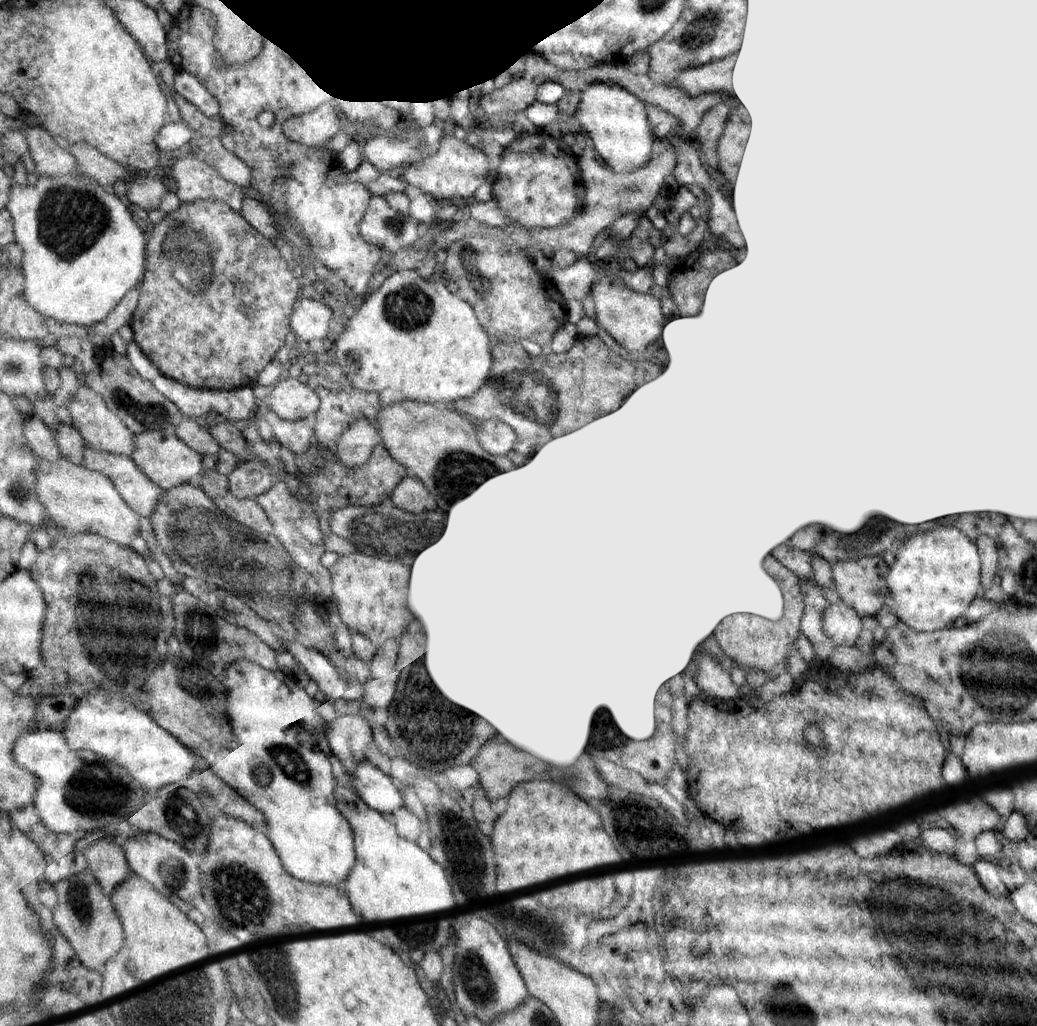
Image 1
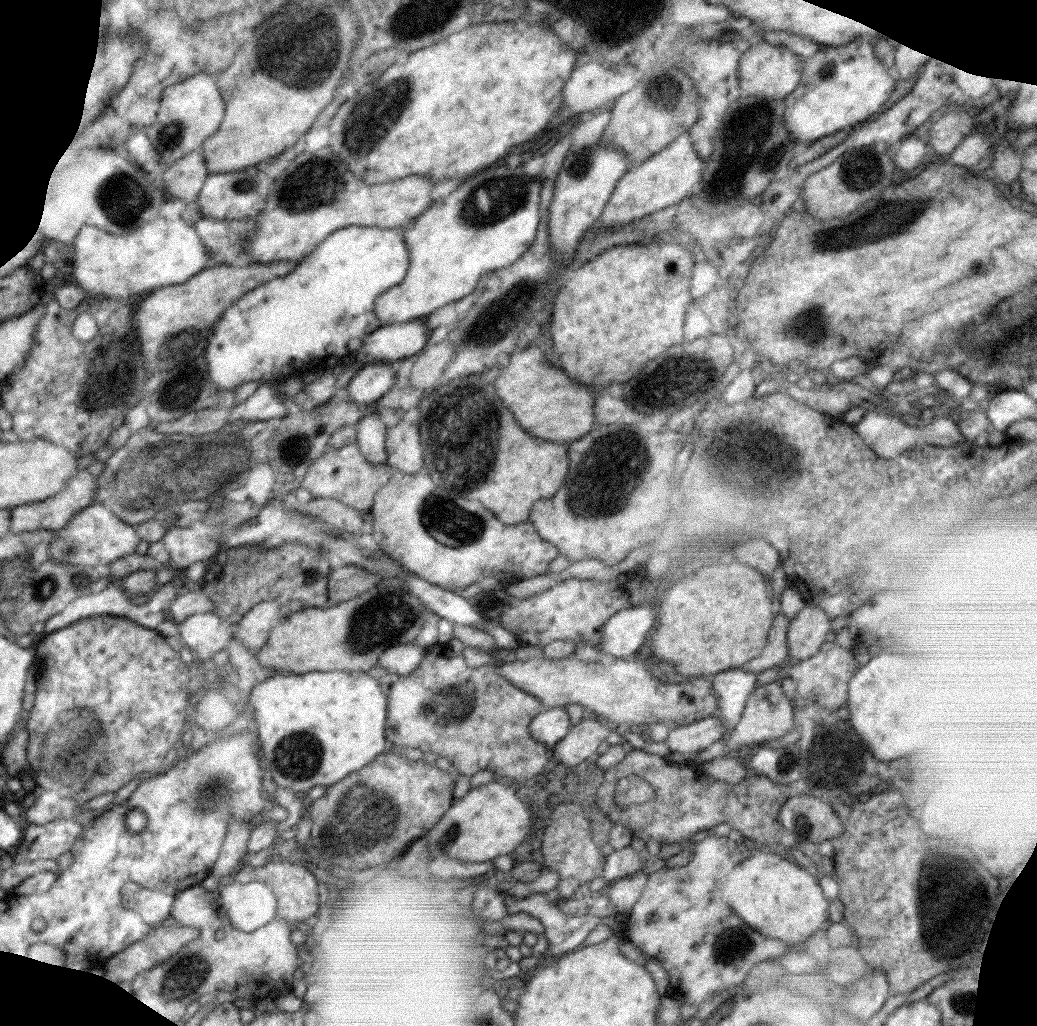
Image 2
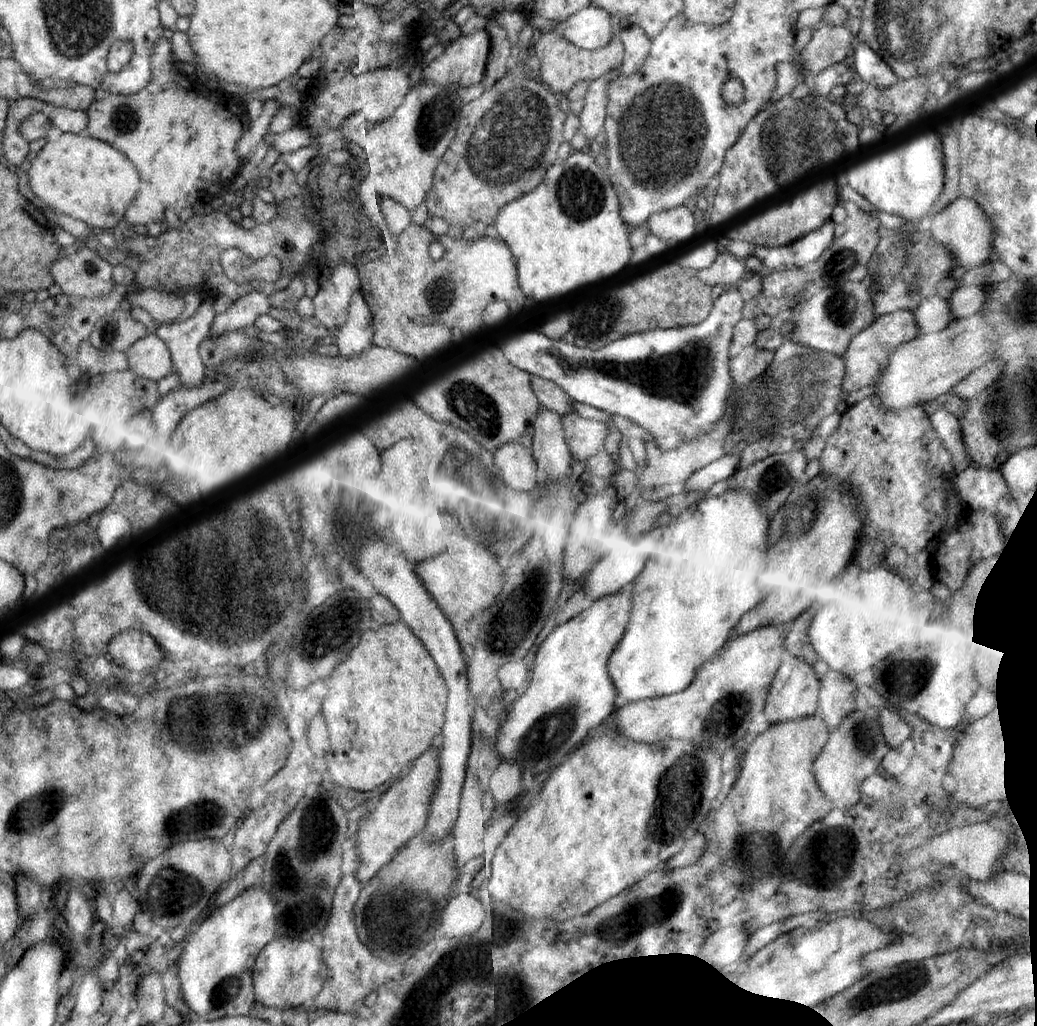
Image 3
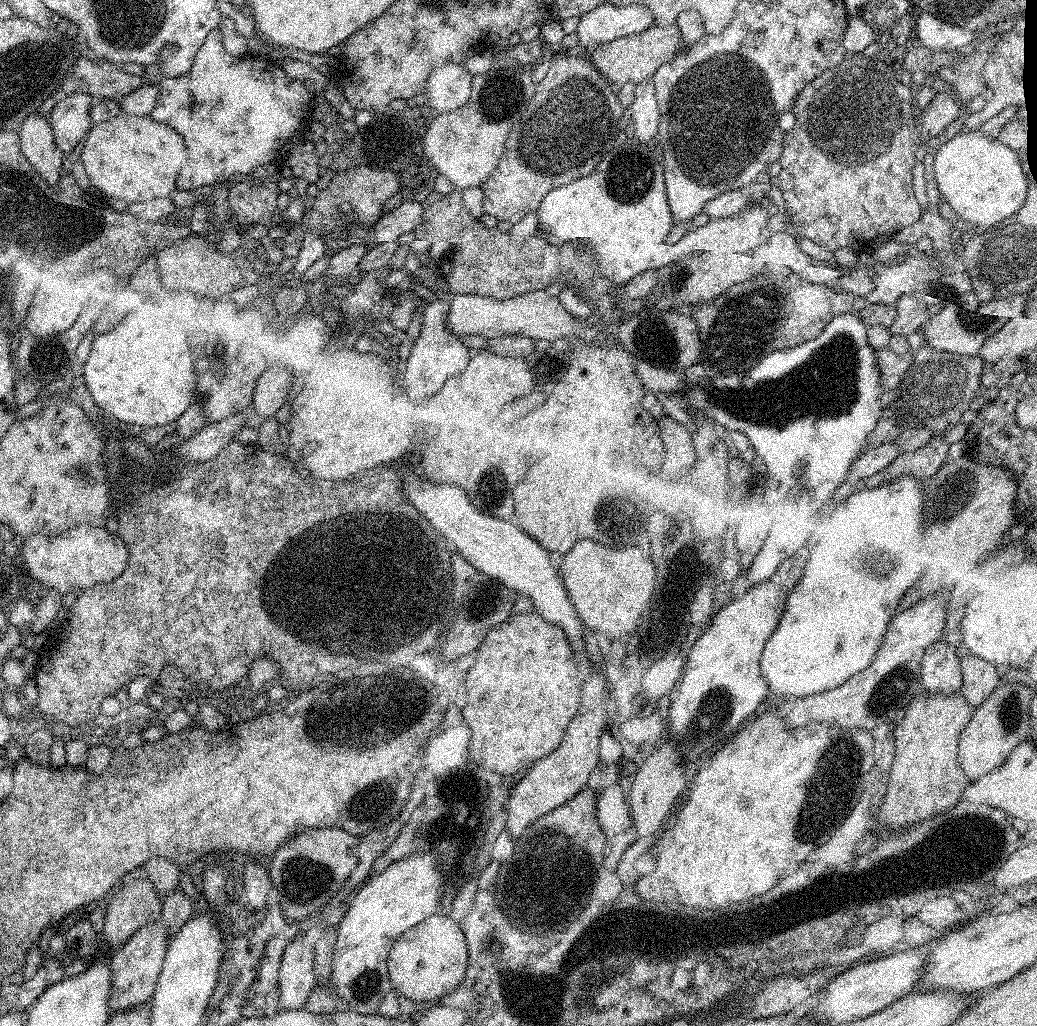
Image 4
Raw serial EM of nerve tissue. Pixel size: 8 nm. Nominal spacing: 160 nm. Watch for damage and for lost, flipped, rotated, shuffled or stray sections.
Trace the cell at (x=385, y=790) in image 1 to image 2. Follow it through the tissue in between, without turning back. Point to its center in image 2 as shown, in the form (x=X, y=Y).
(x=390, y=343)

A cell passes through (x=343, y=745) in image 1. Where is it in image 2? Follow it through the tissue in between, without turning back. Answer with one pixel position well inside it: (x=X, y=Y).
(x=370, y=384)

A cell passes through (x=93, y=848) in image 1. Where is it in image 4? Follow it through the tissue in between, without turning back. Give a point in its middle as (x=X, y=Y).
(x=981, y=679)

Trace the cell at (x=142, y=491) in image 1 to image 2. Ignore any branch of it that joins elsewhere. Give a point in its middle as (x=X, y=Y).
(x=53, y=514)

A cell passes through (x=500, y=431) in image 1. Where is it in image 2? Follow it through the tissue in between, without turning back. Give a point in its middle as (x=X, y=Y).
(x=402, y=658)

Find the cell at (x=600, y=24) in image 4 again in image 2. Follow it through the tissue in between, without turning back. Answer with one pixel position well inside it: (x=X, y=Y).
(x=249, y=905)

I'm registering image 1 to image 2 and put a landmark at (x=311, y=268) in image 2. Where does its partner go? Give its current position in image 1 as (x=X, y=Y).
(x=243, y=804)

